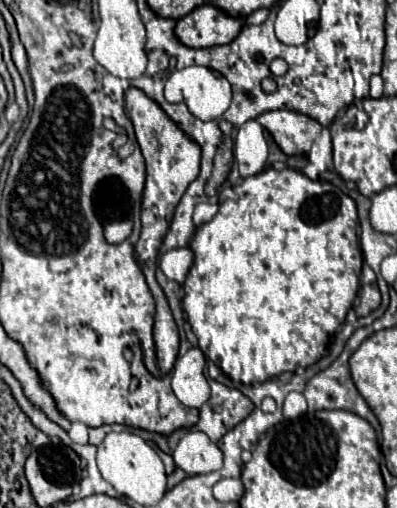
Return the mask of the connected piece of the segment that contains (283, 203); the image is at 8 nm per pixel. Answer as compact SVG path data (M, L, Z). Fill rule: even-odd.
M267 168L237 182L233 186L237 198L221 202L219 212L201 224L189 242L193 266L183 284L183 310L201 352L233 382L265 382L283 372L295 372L299 366L311 366L327 352L331 332L339 328L353 306L363 266L357 226L353 226L353 214L357 224L357 208L343 192L339 206L339 192L331 192L331 210L307 210L305 202L319 194L319 188L297 170ZM339 208L343 220L331 220Z

